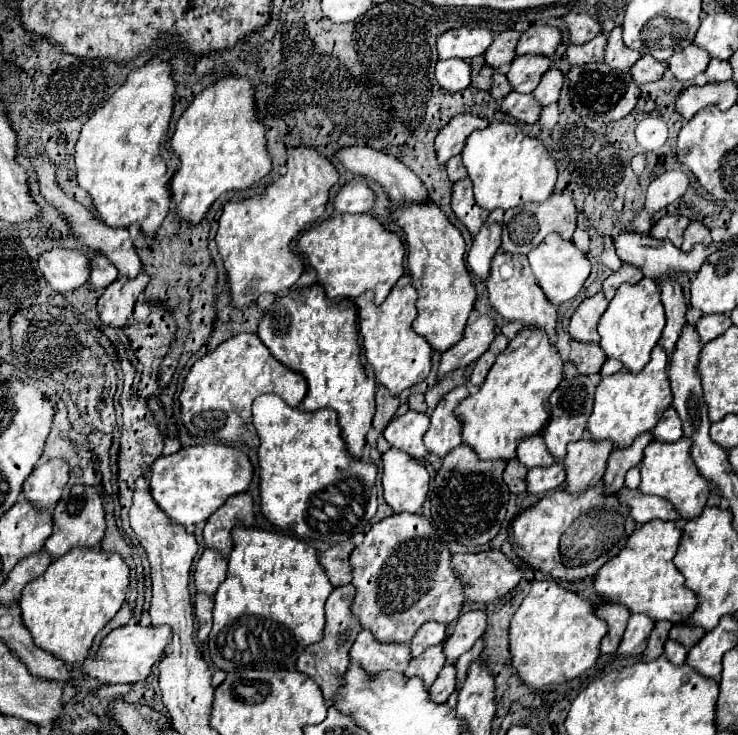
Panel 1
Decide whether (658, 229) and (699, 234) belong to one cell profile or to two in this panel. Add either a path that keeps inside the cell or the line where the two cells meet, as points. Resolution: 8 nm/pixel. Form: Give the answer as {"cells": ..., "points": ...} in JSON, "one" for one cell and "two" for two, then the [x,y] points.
{"cells":"two","points":[[680,248],[684,240],[685,230],[689,227],[690,221]]}

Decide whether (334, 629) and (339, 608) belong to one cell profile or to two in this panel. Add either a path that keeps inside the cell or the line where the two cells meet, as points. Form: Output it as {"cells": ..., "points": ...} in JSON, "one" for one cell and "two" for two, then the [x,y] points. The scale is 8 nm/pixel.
{"cells":"one","points":[[334,627]]}

